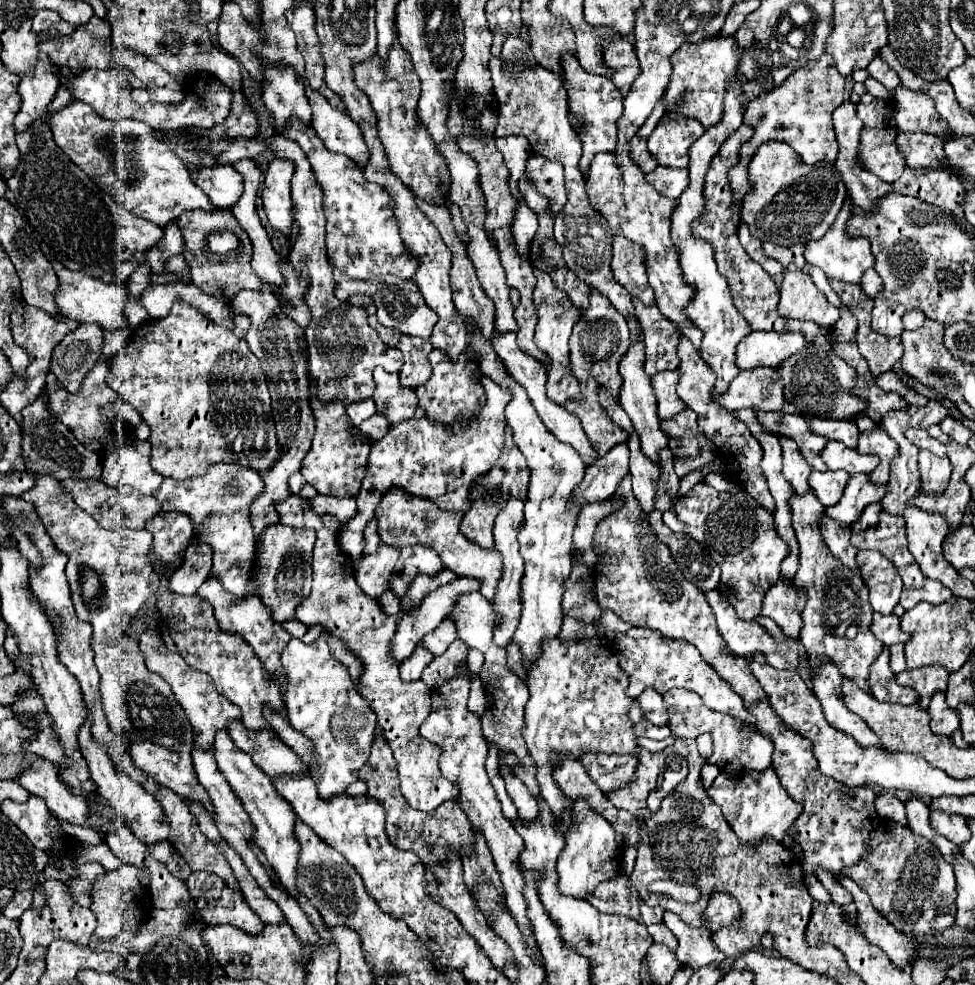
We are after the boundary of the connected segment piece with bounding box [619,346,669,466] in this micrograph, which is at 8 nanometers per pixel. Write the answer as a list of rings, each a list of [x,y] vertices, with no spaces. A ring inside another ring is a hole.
[[[631,346],[629,348],[629,354],[625,354],[625,358],[621,360],[621,376],[623,376],[623,386],[621,386],[621,406],[623,410],[629,414],[633,426],[635,426],[635,432],[641,440],[641,450],[643,454],[655,462],[657,466],[661,466],[659,462],[659,450],[667,448],[669,446],[669,438],[667,434],[659,428],[659,416],[657,416],[657,398],[653,394],[653,386],[651,386],[651,378],[645,374],[643,370],[643,364],[645,364],[645,352],[643,352],[643,346]]]

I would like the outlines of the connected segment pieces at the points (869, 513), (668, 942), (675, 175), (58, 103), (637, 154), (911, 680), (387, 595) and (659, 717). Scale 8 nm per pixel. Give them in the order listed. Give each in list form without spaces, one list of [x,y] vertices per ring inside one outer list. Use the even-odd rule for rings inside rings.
[[[869,504],[869,506],[863,510],[863,514],[861,514],[859,522],[855,522],[853,530],[857,532],[857,530],[863,530],[863,528],[867,528],[869,524],[877,522],[877,518],[879,518],[879,512],[881,512],[881,506],[879,506],[879,504]]]
[[[653,924],[647,930],[649,930],[649,934],[651,934],[651,938],[653,938],[655,944],[665,944],[671,952],[675,952],[677,938],[671,934],[671,930],[665,924]]]
[[[657,166],[653,172],[649,172],[647,182],[655,186],[659,194],[665,194],[669,198],[679,198],[683,190],[689,186],[689,174],[687,170],[679,168],[667,168],[667,166]]]
[[[59,86],[59,90],[57,90],[57,96],[55,96],[55,100],[49,104],[49,114],[53,114],[55,110],[59,110],[59,108],[63,108],[63,106],[67,106],[69,102],[73,100],[73,96],[69,94],[69,90],[65,90],[65,86]]]
[[[633,136],[633,140],[631,140],[631,158],[633,158],[633,162],[637,162],[641,166],[641,170],[645,174],[657,166],[657,160],[647,150],[647,138],[641,138],[641,136]]]
[[[925,666],[925,668],[917,668],[917,670],[903,670],[903,672],[895,674],[895,678],[901,686],[909,686],[909,688],[917,690],[921,696],[919,704],[923,708],[927,708],[931,696],[937,690],[945,690],[949,672],[943,666]]]
[[[385,590],[385,592],[381,594],[379,602],[381,602],[381,606],[383,606],[383,610],[385,610],[387,614],[399,616],[399,612],[401,612],[401,610],[397,610],[397,602],[399,602],[399,598],[397,598],[397,594],[395,594],[395,592],[391,592],[391,590]]]
[[[645,688],[637,700],[639,700],[639,704],[641,704],[643,712],[645,712],[645,718],[651,724],[655,724],[655,726],[669,724],[669,712],[665,708],[663,696],[655,688]]]

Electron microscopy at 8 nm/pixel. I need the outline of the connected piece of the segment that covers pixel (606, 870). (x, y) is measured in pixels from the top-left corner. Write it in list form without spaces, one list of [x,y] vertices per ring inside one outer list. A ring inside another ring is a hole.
[[[585,798],[575,800],[573,824],[569,826],[569,832],[565,834],[565,842],[567,842],[565,850],[561,852],[561,858],[557,860],[557,872],[561,878],[563,894],[585,898],[585,894],[589,894],[593,886],[619,874],[619,844],[615,840],[615,828],[605,818],[601,818],[601,814],[591,810]]]

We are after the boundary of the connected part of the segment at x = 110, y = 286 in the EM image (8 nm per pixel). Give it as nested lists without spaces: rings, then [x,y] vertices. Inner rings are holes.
[[[59,270],[57,272],[59,278],[59,288],[55,294],[55,306],[57,310],[65,316],[65,318],[73,318],[81,324],[91,322],[91,324],[99,324],[105,330],[115,330],[115,328],[127,328],[125,322],[125,290],[119,284],[113,282],[103,282],[101,278],[83,274],[83,272],[73,272],[73,270]]]

